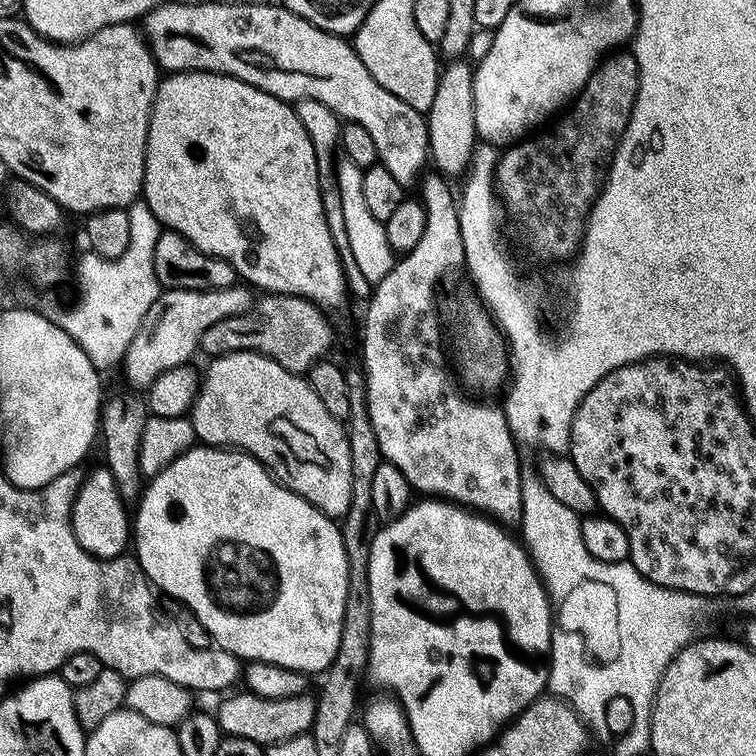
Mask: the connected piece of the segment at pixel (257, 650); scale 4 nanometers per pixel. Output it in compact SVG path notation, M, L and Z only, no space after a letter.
M193 446L182 453L147 481L136 506L136 512L134 508L136 561L161 593L164 591L166 595L181 600L196 615L197 622L212 635L211 643L215 647L223 648L244 662L261 660L305 674L323 673L332 665L332 659L338 650L338 638L342 638L342 610L346 610L348 581L346 550L342 542L340 524L333 517L318 511L313 504L306 502L306 498L294 494L288 488L283 488L253 456L219 446Z

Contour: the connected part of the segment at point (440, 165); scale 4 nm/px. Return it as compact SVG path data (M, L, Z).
M461 58L443 65L440 81L434 90L434 102L426 113L431 163L435 171L448 178L463 177L467 173L472 163L472 153L478 147L474 122L474 82L472 81L474 68L466 61L467 59Z

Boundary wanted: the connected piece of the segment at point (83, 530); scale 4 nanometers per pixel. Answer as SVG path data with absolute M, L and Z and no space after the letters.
M99 466L84 477L78 494L72 499L72 529L78 546L99 560L113 560L115 556L125 555L130 544L130 512L126 501L118 494L114 474L106 466Z

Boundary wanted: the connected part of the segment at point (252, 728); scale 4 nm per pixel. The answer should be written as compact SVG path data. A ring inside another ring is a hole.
M241 690L226 697L221 702L220 709L215 709L214 715L224 736L250 738L250 742L267 746L286 738L311 733L315 713L316 696L312 694L294 698L262 698L255 696L253 692Z

